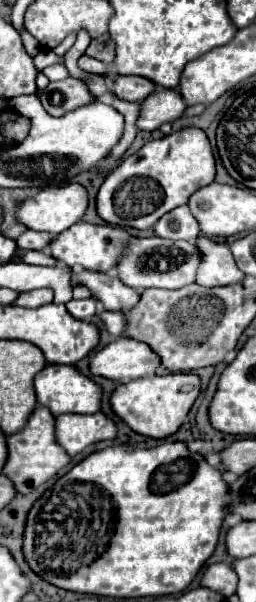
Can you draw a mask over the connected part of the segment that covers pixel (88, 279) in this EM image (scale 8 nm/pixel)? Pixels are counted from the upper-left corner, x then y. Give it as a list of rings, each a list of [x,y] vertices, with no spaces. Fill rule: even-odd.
[[[72,272],[72,284],[84,284],[90,288],[92,296],[98,298],[106,310],[124,310],[134,308],[136,300],[140,298],[140,290],[124,286],[124,282],[116,276],[104,274],[104,272]]]

